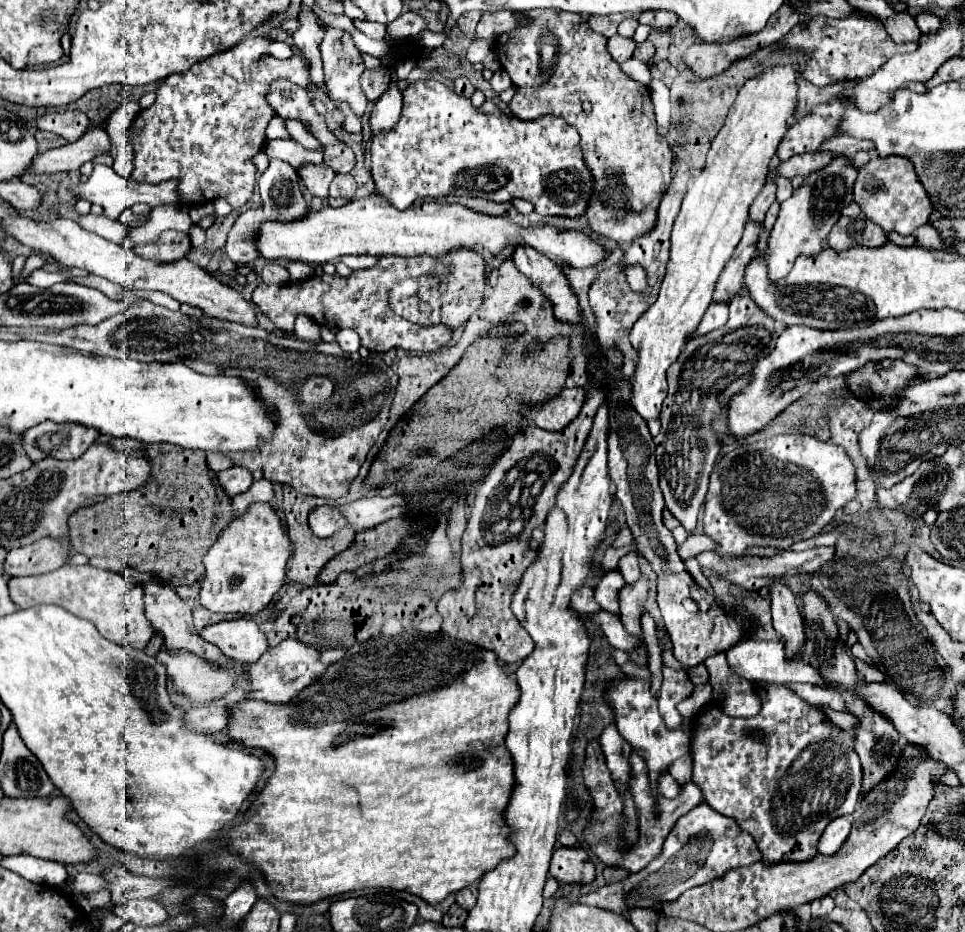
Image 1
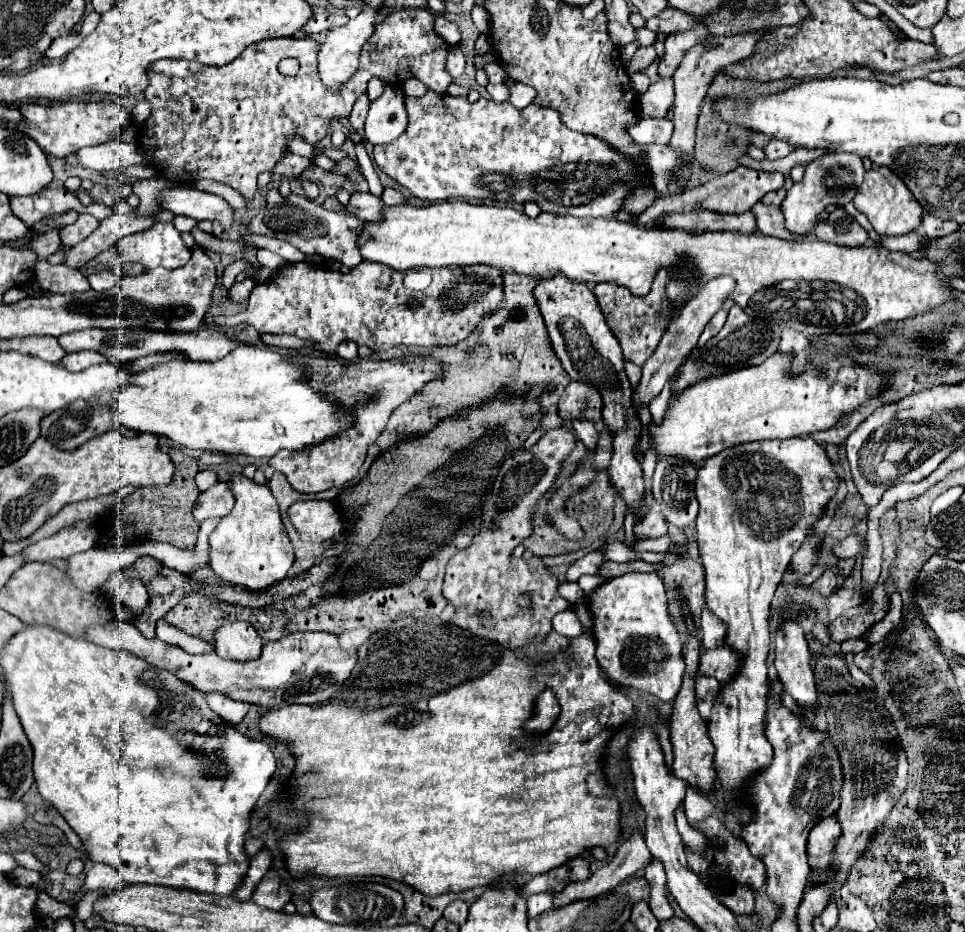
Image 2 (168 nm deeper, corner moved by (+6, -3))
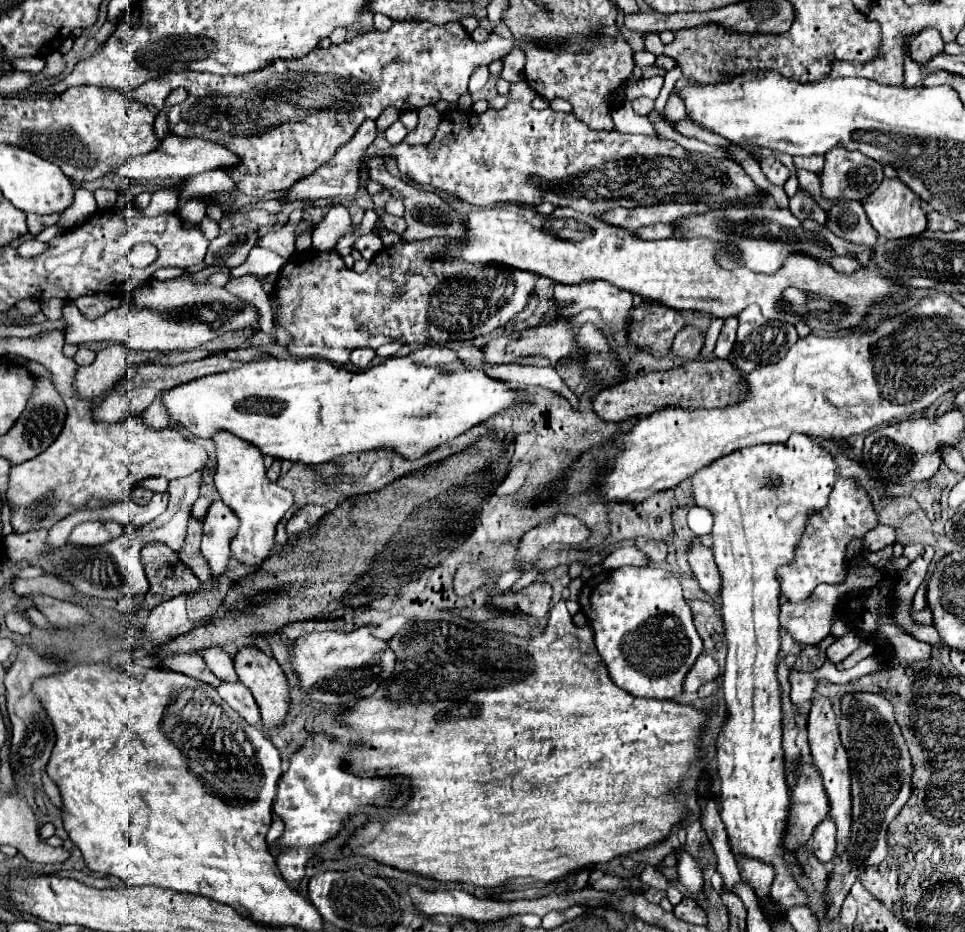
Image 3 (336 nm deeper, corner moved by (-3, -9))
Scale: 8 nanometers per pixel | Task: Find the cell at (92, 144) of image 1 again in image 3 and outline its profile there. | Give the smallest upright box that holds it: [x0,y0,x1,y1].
[117,134,239,182]

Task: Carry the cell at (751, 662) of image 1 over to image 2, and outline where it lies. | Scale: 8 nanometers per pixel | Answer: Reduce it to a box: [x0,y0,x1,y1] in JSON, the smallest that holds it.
[696,650,740,682]

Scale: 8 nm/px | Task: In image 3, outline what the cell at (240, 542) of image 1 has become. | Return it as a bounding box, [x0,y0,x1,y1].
[213,432,293,566]

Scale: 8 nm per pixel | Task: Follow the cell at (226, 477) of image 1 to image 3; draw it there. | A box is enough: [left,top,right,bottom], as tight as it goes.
[201,500,239,588]

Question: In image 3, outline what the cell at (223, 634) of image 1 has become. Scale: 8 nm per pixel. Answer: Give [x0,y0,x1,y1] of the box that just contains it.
[235,648,289,730]

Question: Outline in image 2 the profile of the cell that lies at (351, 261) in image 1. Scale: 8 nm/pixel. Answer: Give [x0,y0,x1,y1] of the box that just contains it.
[248,188,364,268]

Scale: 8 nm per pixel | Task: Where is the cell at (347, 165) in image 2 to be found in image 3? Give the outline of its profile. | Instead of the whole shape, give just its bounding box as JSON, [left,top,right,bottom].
[367,158,463,240]

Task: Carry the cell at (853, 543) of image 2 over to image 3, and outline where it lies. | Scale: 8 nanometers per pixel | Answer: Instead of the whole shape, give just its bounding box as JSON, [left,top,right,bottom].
[865,524,895,552]

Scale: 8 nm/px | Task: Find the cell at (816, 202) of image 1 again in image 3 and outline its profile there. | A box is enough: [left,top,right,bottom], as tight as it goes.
[821,148,883,200]

